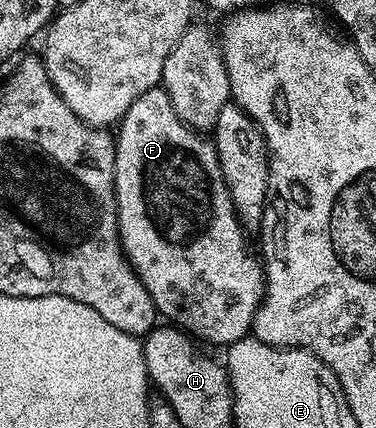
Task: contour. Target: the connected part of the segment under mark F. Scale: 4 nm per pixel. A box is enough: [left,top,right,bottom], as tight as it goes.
[116,87,264,347]

